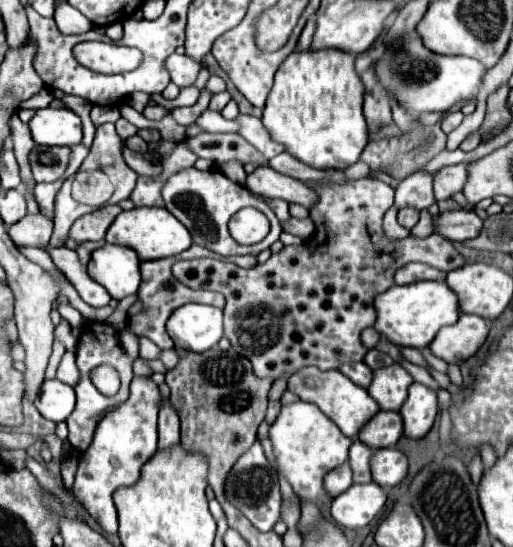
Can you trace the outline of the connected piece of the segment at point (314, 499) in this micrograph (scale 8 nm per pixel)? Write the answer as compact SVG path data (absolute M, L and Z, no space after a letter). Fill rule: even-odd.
M295 401L281 407L277 421L269 429L269 439L273 443L273 453L277 457L279 469L291 483L293 491L317 507L327 503L329 499L323 491L323 477L347 461L353 439L345 437L339 427L319 411L317 405L305 401Z

